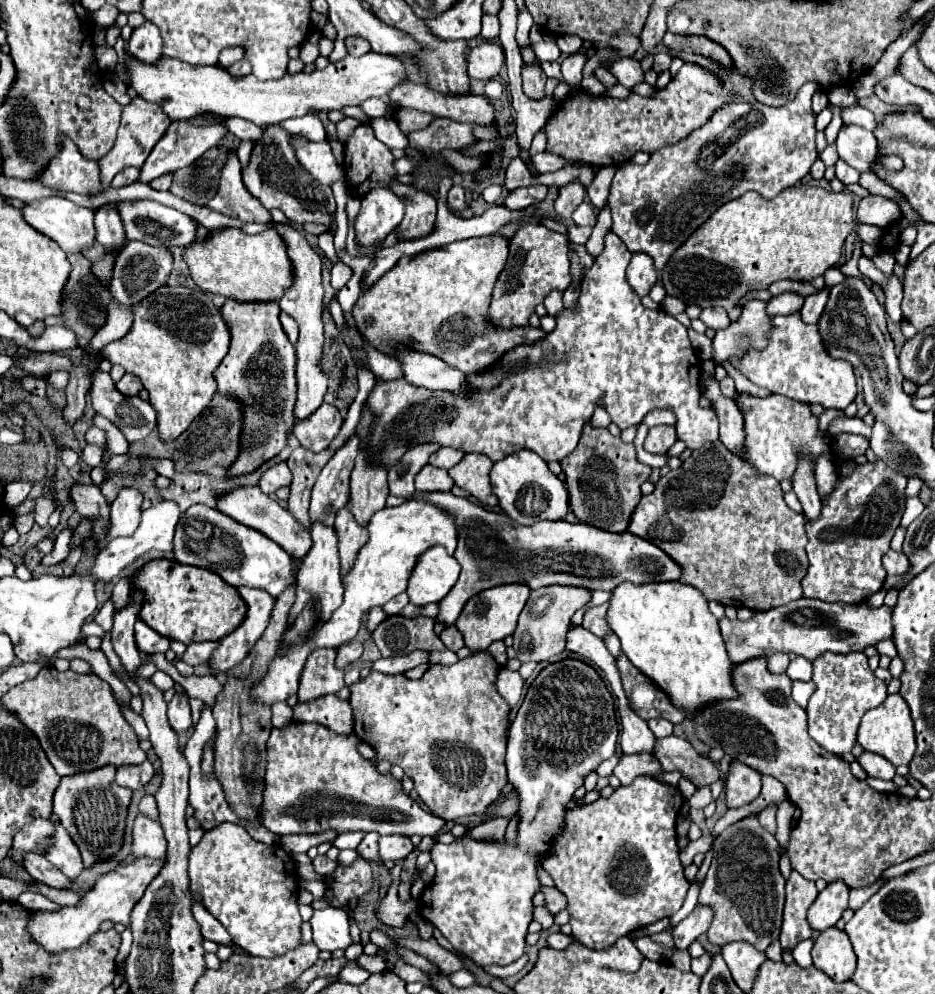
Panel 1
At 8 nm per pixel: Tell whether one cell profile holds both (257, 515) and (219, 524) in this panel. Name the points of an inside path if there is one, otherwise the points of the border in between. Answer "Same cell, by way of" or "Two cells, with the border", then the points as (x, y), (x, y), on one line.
Two cells, with the border (217, 509), (226, 516), (236, 520), (236, 522), (244, 524), (248, 528), (254, 528), (254, 530), (261, 532), (270, 540), (276, 542), (297, 563)

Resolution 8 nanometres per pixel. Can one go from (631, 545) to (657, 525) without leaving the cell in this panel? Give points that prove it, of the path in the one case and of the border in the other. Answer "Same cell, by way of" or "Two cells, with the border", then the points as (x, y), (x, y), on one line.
Two cells, with the border (628, 531), (634, 534), (634, 536), (639, 536), (655, 544), (674, 560), (681, 568), (681, 576), (678, 578), (678, 581)

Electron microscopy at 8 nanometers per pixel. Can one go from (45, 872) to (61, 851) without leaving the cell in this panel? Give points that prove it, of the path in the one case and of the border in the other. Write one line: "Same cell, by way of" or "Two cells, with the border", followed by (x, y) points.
Two cells, with the border (45, 855), (45, 857), (52, 864), (54, 864), (54, 866), (58, 870), (61, 870), (66, 876), (68, 876), (68, 878), (71, 879)

